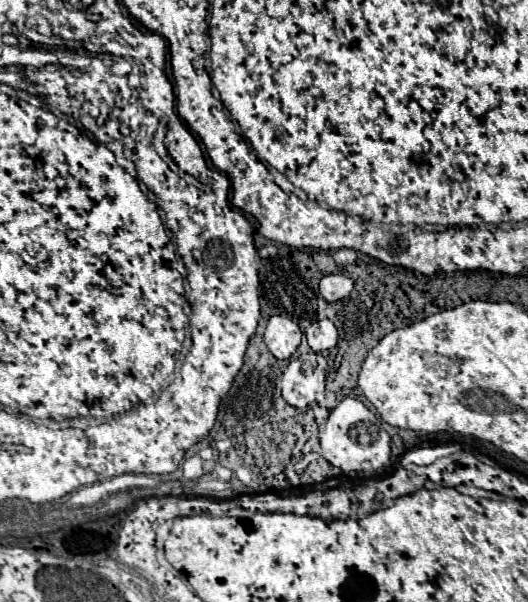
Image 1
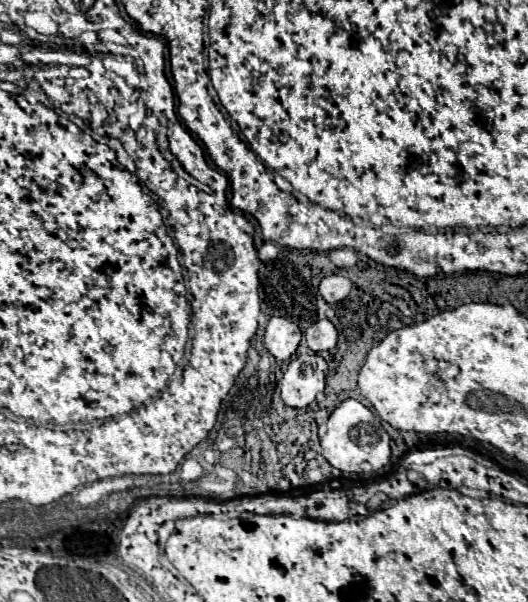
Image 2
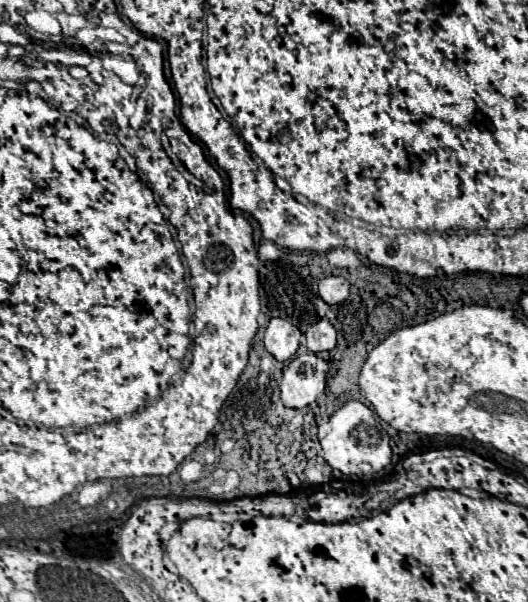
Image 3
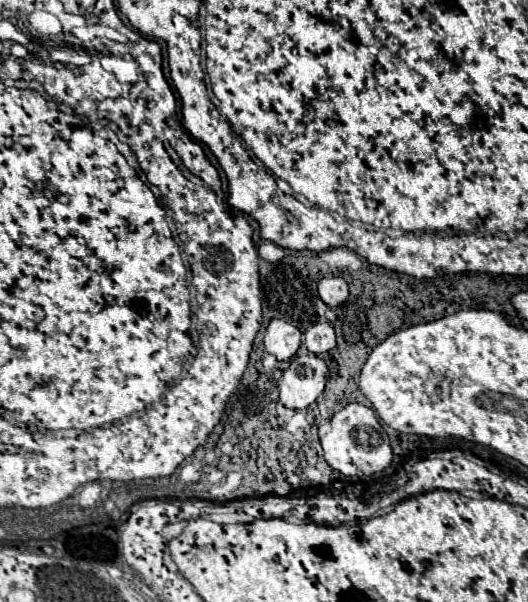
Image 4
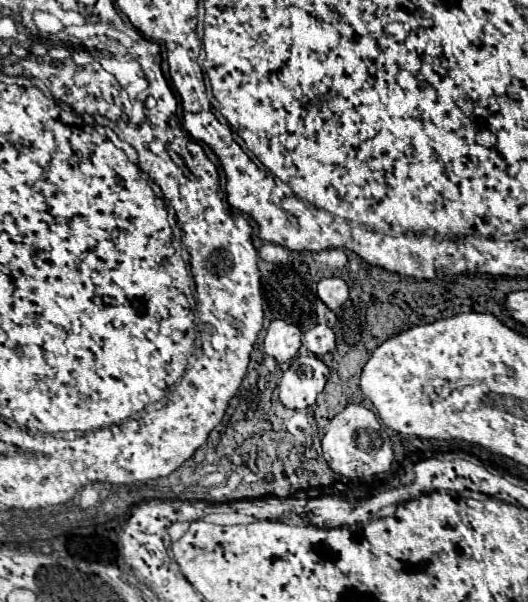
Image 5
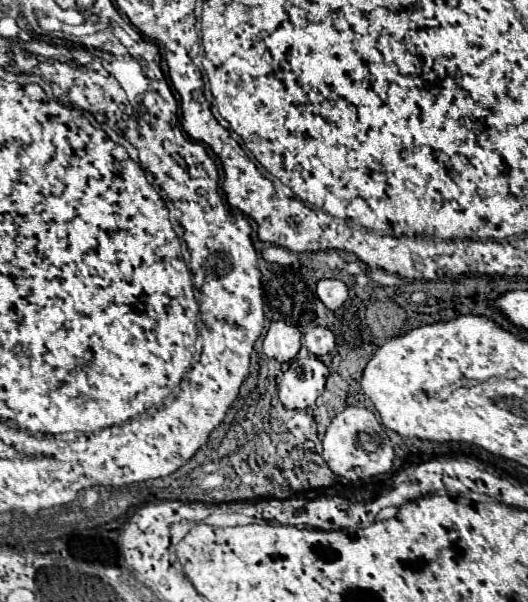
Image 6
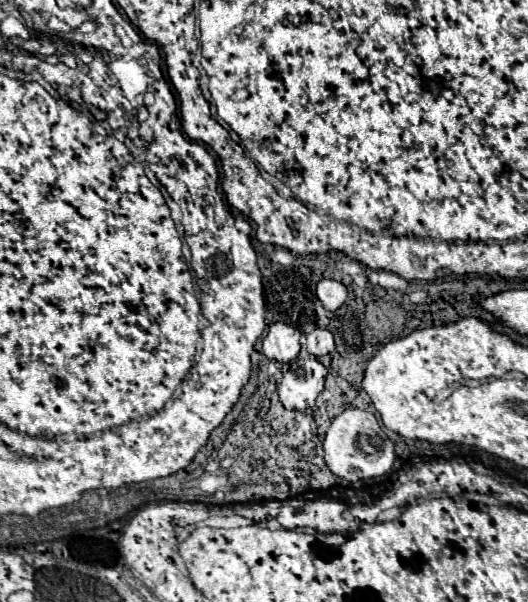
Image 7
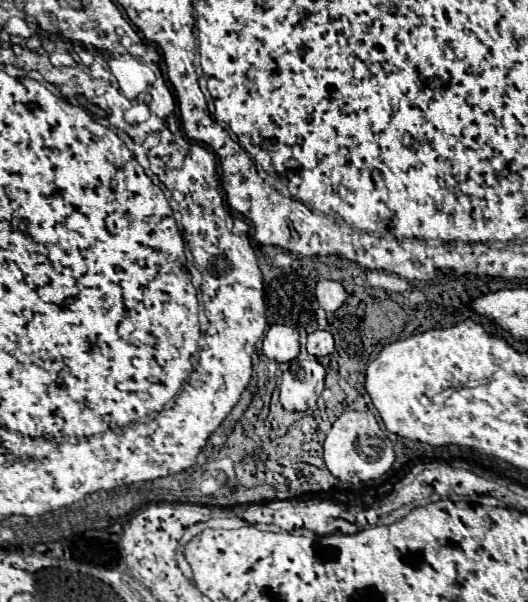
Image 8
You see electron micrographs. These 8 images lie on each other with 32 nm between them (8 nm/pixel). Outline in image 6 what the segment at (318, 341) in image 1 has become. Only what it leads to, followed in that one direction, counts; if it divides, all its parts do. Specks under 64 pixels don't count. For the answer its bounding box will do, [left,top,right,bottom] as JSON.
[304,326,336,356]

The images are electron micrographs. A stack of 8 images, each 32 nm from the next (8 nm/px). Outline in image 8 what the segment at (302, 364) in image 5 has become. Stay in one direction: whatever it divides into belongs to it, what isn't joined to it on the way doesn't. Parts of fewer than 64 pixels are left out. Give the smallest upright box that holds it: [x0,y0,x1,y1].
[280,360,324,412]

